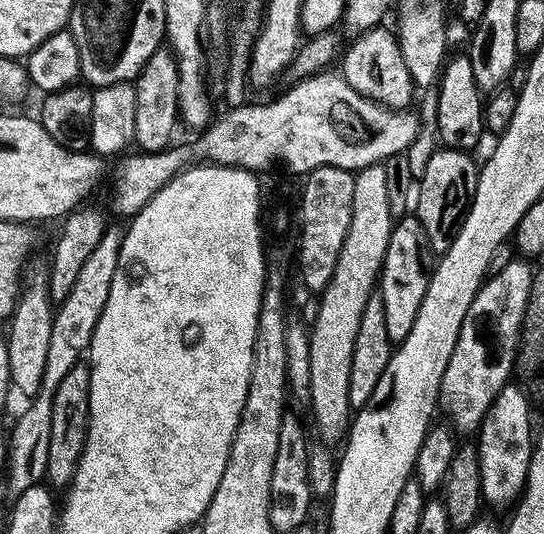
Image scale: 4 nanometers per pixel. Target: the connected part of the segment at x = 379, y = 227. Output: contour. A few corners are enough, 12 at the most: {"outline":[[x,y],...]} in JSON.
{"outline":[[382,163],[360,169],[352,221],[309,328],[308,406],[341,440],[352,349],[395,222]]}

